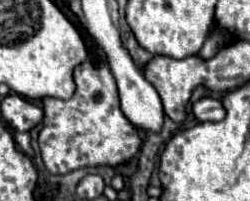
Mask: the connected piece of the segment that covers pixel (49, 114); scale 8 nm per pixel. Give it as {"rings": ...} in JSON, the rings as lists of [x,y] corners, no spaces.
{"rings":[[[85,61],[83,65],[77,65],[73,71],[75,79],[75,93],[71,99],[57,99],[57,97],[43,97],[43,127],[39,131],[39,149],[43,163],[49,173],[69,173],[73,169],[81,167],[117,167],[125,159],[131,159],[139,153],[141,149],[141,137],[135,131],[135,127],[127,121],[127,117],[119,109],[119,95],[117,95],[117,85],[113,79],[113,73],[107,65],[107,61],[91,63]]]}

